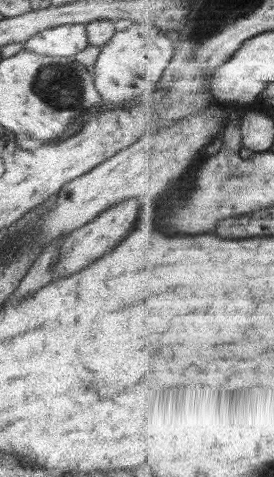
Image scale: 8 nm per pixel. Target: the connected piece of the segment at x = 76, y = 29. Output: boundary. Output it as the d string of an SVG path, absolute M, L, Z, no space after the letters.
M63 24L31 36L25 50L48 56L74 57L89 45L85 24Z

